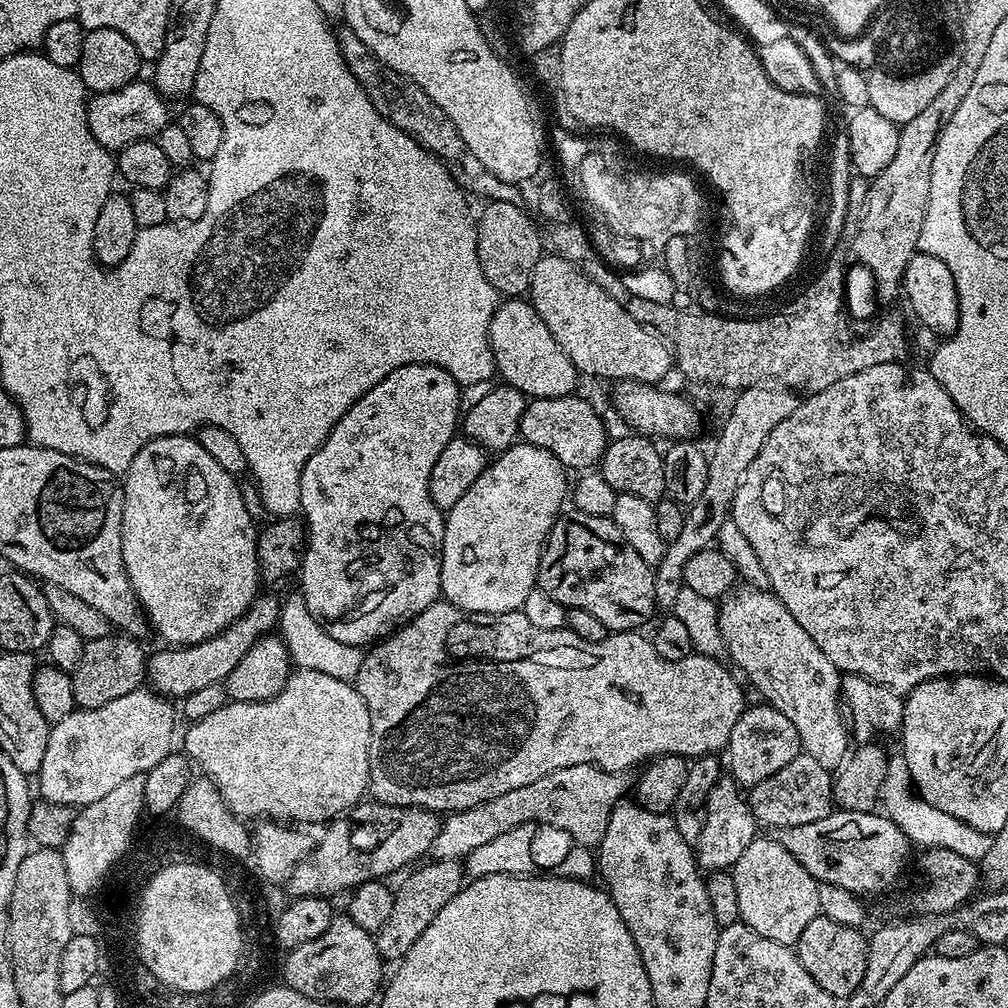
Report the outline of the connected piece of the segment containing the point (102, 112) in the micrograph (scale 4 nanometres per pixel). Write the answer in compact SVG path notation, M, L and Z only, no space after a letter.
M137 78L118 90L95 93L88 102L86 122L97 142L116 154L121 148L130 146L130 142L155 138L170 123L168 104L147 79Z

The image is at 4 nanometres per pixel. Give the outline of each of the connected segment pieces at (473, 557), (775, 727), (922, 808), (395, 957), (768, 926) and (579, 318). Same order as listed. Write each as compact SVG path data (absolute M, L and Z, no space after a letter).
M517 442L499 453L482 474L458 498L458 503L444 518L444 541L442 542L442 574L440 591L443 599L467 612L482 614L506 614L521 611L526 594L537 587L540 574L540 555L548 541L556 517L566 504L569 481L564 481L566 469L550 454L533 444Z
M759 703L753 708L752 705L745 707L738 722L734 722L734 730L730 730L726 749L727 775L744 790L750 790L758 782L770 778L770 774L782 770L786 762L790 762L802 752L798 730L794 730L794 722L790 722L786 714L782 714L771 704Z
M900 754L889 755L886 766L886 778L882 782L880 791L880 804L888 819L901 826L908 824L920 824L920 840L928 848L945 848L952 850L954 854L962 854L974 861L981 861L990 850L992 836L982 830L964 827L963 822L950 814L938 810L938 806L930 806L916 791L908 768L904 765L904 757Z
M432 860L424 863L413 867L403 877L405 880L400 885L395 885L394 911L382 925L382 930L374 933L378 954L385 962L399 962L410 950L410 946L418 942L422 930L434 922L438 910L442 910L442 906L446 906L446 902L450 902L450 898L454 898L454 894L458 894L466 883L466 873L459 860Z
M771 838L752 840L730 871L738 890L740 923L762 934L762 938L770 938L770 942L794 946L806 925L820 915L818 881L805 870L802 862L798 862L798 858L794 858L794 854L790 854L790 850Z
M551 254L541 255L538 266L534 266L530 303L534 306L534 310L538 310L538 318L546 322L550 334L554 334L554 342L558 342L566 358L574 362L577 373L584 375L585 372L588 376L597 376L600 380L612 380L611 382L636 380L640 384L659 385L660 379L668 371L673 371L674 352L664 337L630 318L624 305L610 298L606 290L595 284L577 265Z

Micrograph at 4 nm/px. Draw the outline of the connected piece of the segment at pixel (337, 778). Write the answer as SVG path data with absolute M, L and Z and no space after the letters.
M305 668L293 671L292 675L289 676L286 686L278 695L269 700L259 700L258 702L250 702L249 704L242 704L239 702L229 702L222 706L222 710L214 710L214 714L210 714L207 718L201 720L193 720L187 725L188 733L184 736L184 747L183 751L186 753L188 759L198 769L201 768L203 775L207 777L211 783L216 785L217 790L220 792L220 796L223 797L225 802L228 803L228 808L241 818L249 818L248 816L264 816L260 818L267 818L272 822L291 822L296 826L315 826L314 824L323 825L325 822L331 822L337 818L343 817L345 813L356 807L357 804L361 803L365 799L366 793L368 792L368 771L370 770L370 710L366 710L366 702L362 702L362 694L358 694L355 683L347 680L339 680L338 678L330 678L330 674L318 674L318 670L306 670Z

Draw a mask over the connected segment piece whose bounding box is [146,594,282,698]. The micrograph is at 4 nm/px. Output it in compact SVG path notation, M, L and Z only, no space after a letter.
M257 595L256 601L246 610L246 614L242 614L242 618L226 626L226 630L216 636L197 644L168 646L165 647L165 652L156 652L153 656L151 653L146 660L146 680L151 691L169 698L183 698L202 690L203 687L227 681L230 671L238 666L247 651L280 623L282 609L279 602L272 596L264 595Z

